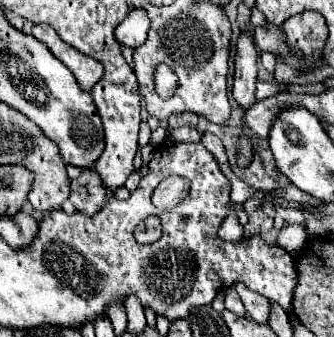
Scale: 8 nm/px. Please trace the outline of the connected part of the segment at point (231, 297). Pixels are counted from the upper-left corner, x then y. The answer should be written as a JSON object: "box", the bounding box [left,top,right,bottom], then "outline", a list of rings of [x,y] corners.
{"box":[226,292,246,316],"outline":[[[226,292],[226,308],[230,312],[234,312],[236,316],[246,316],[246,310],[244,310],[244,304],[240,302],[240,296],[236,292]]]}

